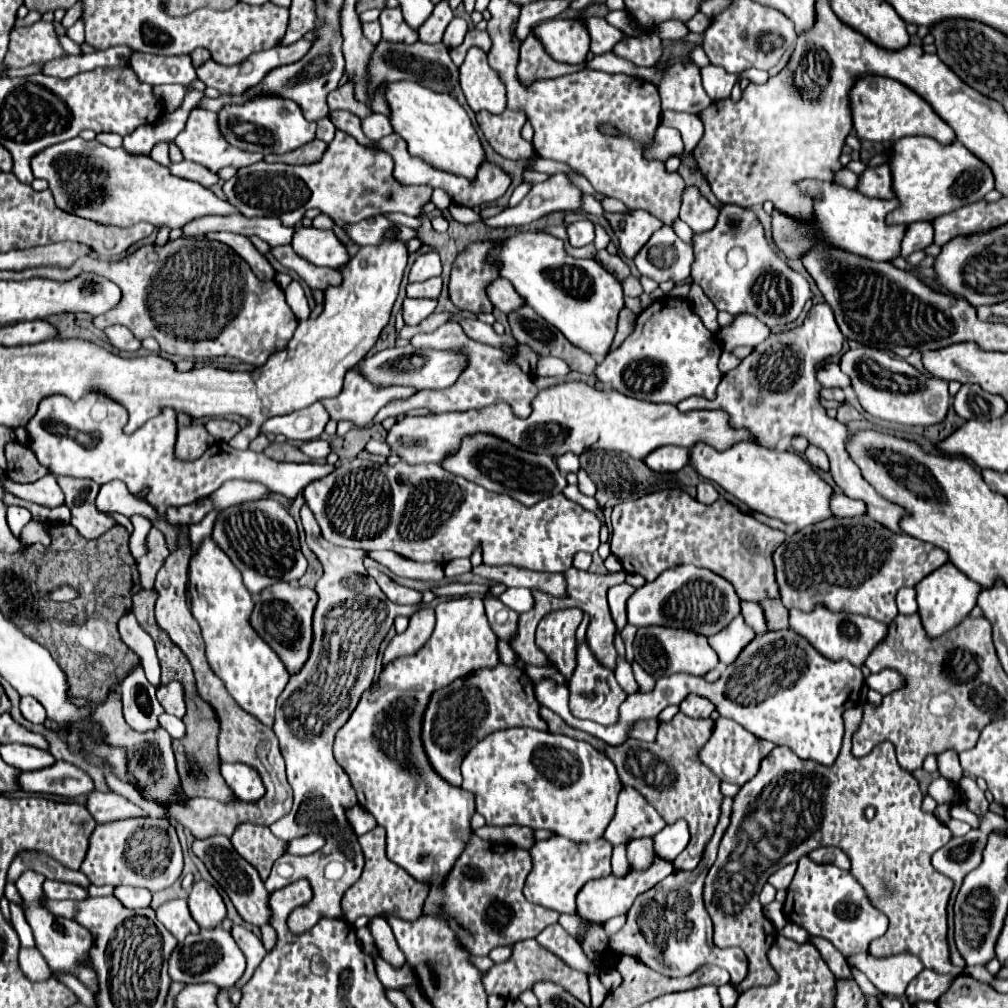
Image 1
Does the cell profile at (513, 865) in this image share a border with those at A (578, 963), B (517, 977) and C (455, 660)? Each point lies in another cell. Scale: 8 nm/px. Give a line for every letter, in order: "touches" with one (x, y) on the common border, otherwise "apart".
A: touches (544, 928)
B: touches (523, 940)
C: touches (453, 864)

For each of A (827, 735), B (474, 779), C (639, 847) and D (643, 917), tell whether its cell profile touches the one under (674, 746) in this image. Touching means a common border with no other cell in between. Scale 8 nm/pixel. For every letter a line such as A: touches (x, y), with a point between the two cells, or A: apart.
A: touches (582, 730)
B: touches (594, 748)
C: apart
D: touches (706, 843)

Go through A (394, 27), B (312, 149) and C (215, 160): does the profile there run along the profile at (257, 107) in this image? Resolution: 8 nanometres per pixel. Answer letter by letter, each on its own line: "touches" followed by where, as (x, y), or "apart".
A: apart
B: touches (290, 150)
C: touches (231, 144)

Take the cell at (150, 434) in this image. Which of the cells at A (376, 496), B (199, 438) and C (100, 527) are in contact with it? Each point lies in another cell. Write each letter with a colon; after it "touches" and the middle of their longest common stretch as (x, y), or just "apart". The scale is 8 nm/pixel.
A: touches (319, 478)
B: touches (185, 460)
C: touches (80, 477)

